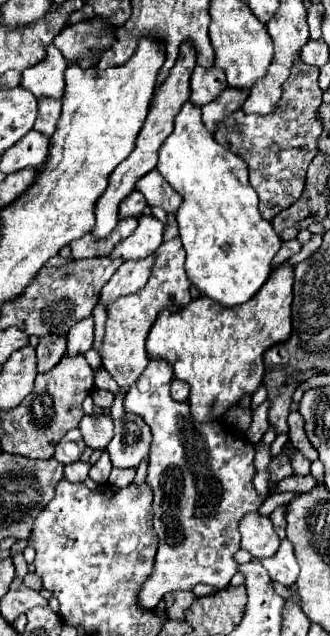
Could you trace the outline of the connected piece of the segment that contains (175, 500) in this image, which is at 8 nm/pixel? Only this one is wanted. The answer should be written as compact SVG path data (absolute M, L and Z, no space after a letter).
M150 361L148 367L146 367L146 373L136 381L136 385L132 385L132 389L128 391L128 395L124 397L124 411L126 411L126 413L140 415L140 417L146 421L146 425L152 429L152 435L156 435L156 453L150 453L146 483L150 485L150 489L152 489L152 493L154 493L154 505L152 505L152 507L154 507L154 529L156 529L156 533L158 533L160 545L158 545L158 555L156 555L156 563L154 563L154 573L152 573L152 577L146 581L146 585L142 585L142 591L140 591L140 603L142 603L144 609L154 609L154 607L158 605L158 601L160 601L166 593L170 593L170 591L192 589L192 587L198 585L198 583L208 583L208 585L214 585L214 587L228 587L228 583L230 583L230 579L232 579L232 575L236 573L236 567L238 567L238 563L234 561L234 553L240 549L240 531L238 531L238 523L240 523L240 519L242 519L246 513L256 511L256 509L262 505L262 501L264 501L264 497L258 497L258 493L254 491L254 485L252 485L252 477L254 477L254 473L256 473L256 469L254 469L254 453L256 453L256 451L254 451L254 445L252 445L250 441L244 441L244 439L236 437L232 429L230 429L230 433L228 433L228 429L224 427L224 423L222 423L222 425L220 425L220 423L216 423L216 425L214 425L214 423L198 423L198 425L194 425L192 415L188 415L188 413L190 413L190 411L188 411L188 403L178 403L178 401L174 401L174 399L170 397L170 389L168 389L170 381L172 381L172 367L170 367L166 361Z

